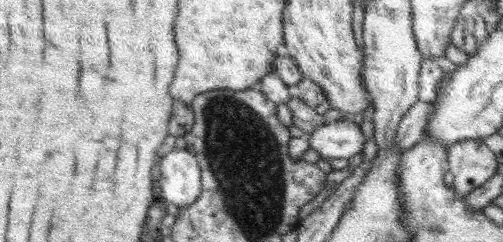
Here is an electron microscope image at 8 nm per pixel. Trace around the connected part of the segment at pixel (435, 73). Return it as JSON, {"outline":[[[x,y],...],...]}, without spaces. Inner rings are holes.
{"outline":[[[424,56],[418,77],[419,103],[433,102],[437,95],[441,77],[455,71],[456,66],[445,56]]]}

